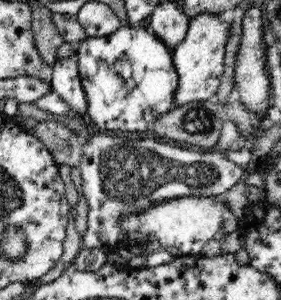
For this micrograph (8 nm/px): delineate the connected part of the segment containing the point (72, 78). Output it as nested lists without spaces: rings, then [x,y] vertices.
[[[75,56],[54,62],[50,83],[52,90],[67,102],[69,108],[81,114],[86,112],[86,96]]]

